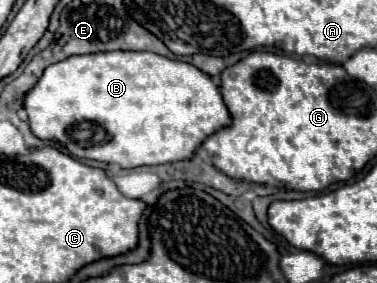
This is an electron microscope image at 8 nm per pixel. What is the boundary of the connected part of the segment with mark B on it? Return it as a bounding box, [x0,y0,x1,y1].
[25,51,229,169]

